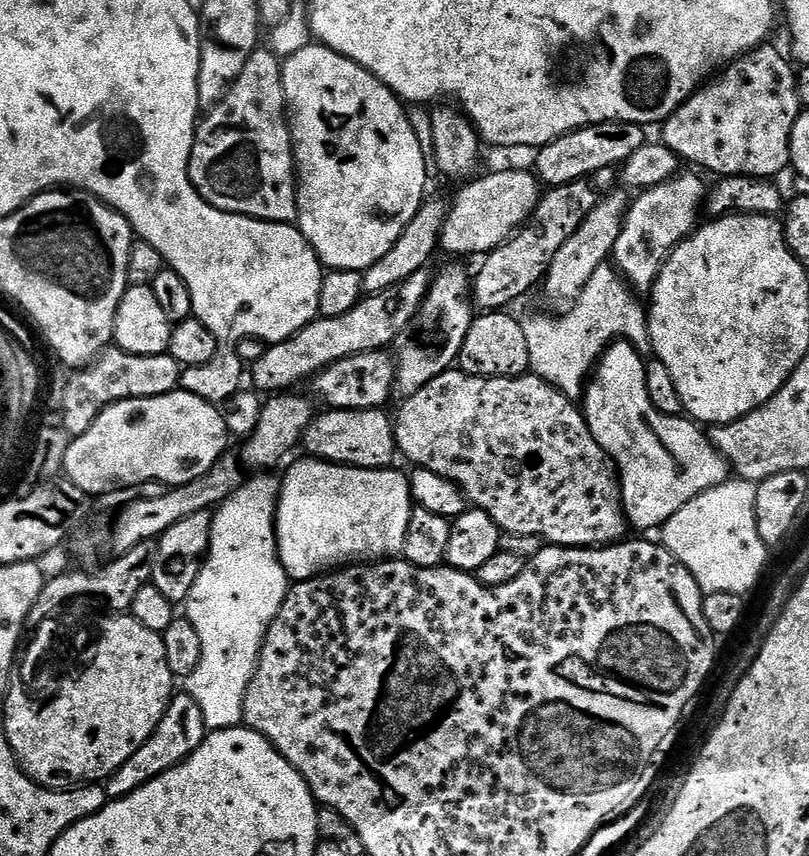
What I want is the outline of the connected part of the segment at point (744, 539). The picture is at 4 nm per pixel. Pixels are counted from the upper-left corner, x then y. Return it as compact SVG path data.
M729 478L698 494L662 526L662 543L698 582L700 591L744 596L760 580L770 550L758 534L756 484Z

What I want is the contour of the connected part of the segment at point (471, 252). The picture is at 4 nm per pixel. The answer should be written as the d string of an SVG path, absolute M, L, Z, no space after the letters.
M531 171L528 172L492 172L481 180L469 179L465 183L469 184L450 200L448 217L444 229L440 231L440 248L448 251L452 255L449 257L452 258L464 258L460 256L480 258L493 252L500 244L506 243L512 237L512 233L532 217L532 211L536 209L542 195L541 181Z

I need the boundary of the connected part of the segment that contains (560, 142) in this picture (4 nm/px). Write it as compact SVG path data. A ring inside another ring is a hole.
M614 122L613 124L591 124L588 128L579 128L577 132L566 134L554 142L544 145L535 153L534 172L545 185L562 188L565 184L575 184L585 178L592 178L595 172L615 169L646 143L645 125Z

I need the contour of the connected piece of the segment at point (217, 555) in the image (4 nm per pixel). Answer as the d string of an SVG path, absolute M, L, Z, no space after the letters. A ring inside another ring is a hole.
M252 474L229 500L215 509L208 556L198 574L198 582L194 582L194 590L190 590L186 601L186 619L194 626L194 630L198 630L198 639L202 641L202 662L198 662L198 670L194 670L194 674L186 677L186 695L198 702L205 729L214 732L241 727L246 690L252 675L256 673L264 635L288 596L290 581L276 545L276 501L279 495L280 480L277 477L272 477L272 474Z

